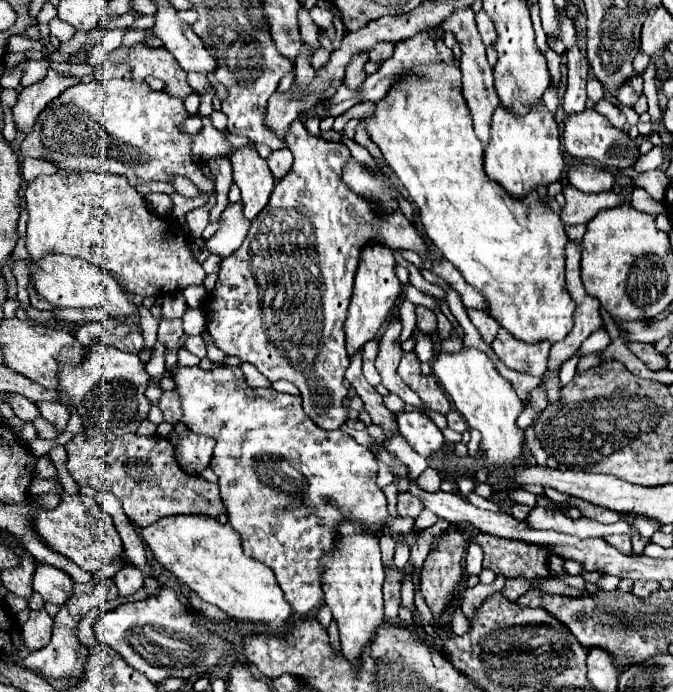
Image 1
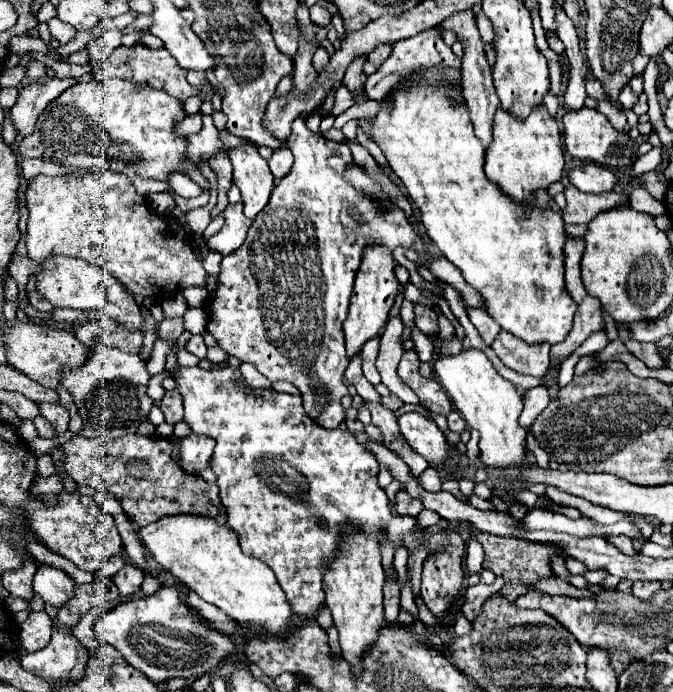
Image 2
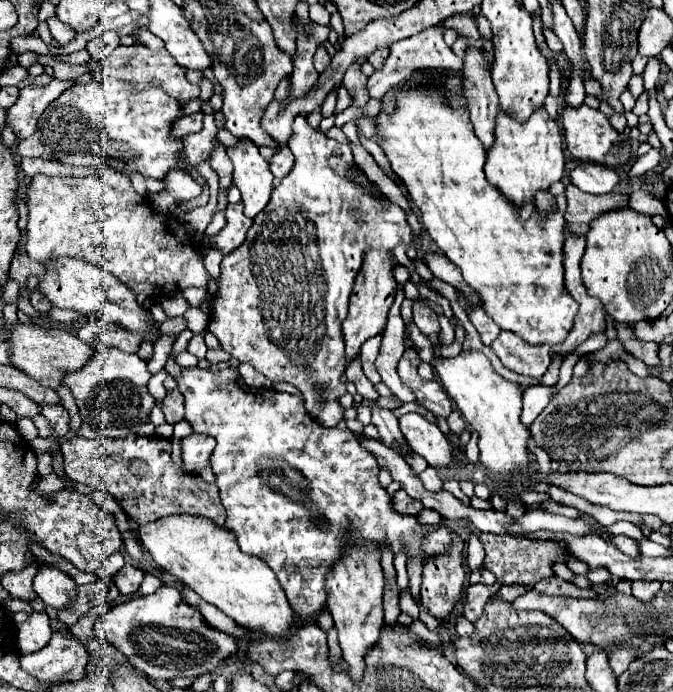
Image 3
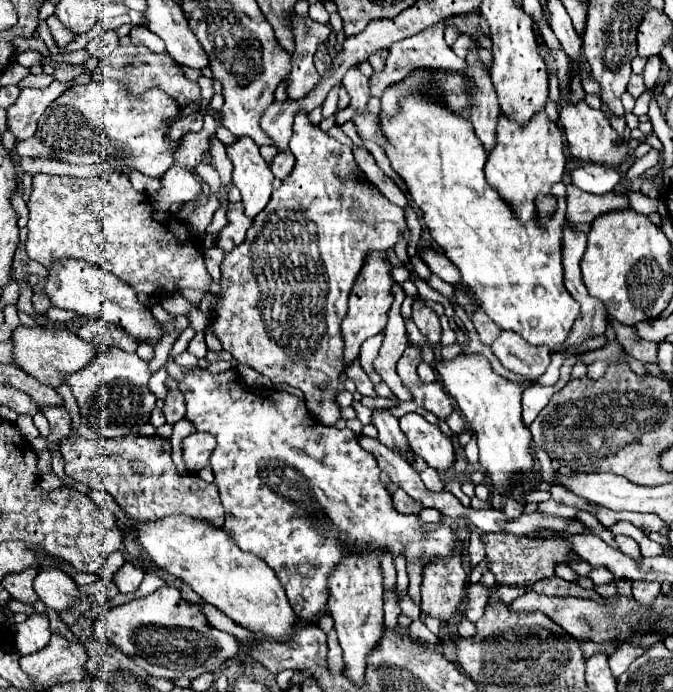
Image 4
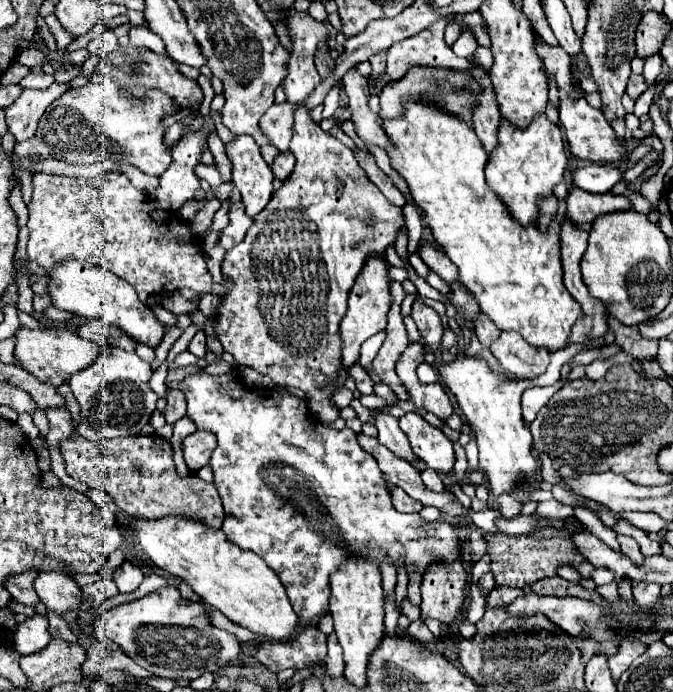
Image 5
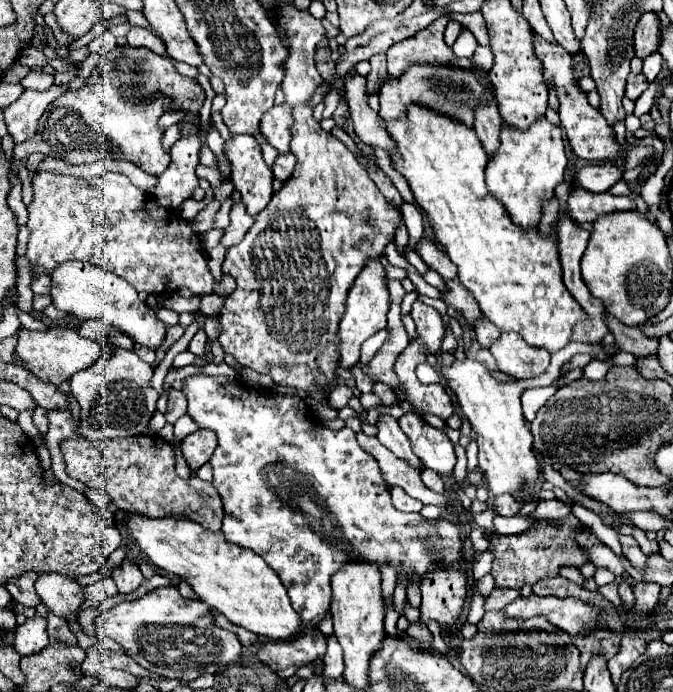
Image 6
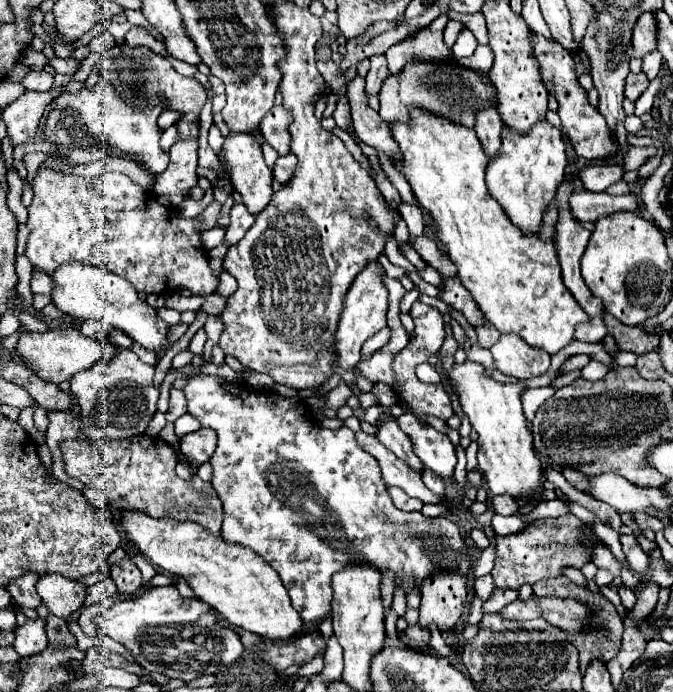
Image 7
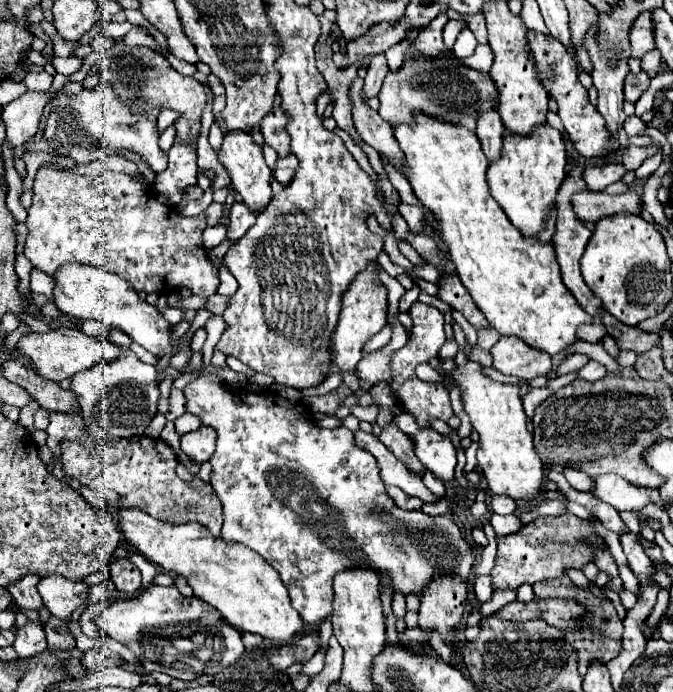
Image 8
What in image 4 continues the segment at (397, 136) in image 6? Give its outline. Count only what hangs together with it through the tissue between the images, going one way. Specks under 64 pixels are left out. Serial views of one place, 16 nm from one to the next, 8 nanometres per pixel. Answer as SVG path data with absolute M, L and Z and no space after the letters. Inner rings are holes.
M408 96L400 100L400 106L402 110L394 118L380 116L380 128L388 138L384 150L392 168L404 178L414 204L422 210L422 218L426 228L430 228L434 242L458 266L462 282L472 290L478 306L500 330L512 330L532 346L548 346L550 350L560 348L570 336L570 328L580 314L578 302L566 292L562 282L560 236L566 208L560 206L544 230L538 220L528 224L518 222L504 200L500 200L500 196L496 196L496 192L486 184L484 146L464 116L446 110L436 100L428 100L424 96Z

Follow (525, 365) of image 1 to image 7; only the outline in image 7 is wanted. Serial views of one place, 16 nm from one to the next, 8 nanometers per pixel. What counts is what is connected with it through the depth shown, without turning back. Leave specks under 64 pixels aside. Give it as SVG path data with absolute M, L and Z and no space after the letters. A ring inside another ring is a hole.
M500 336L500 340L490 348L494 364L502 374L516 378L542 376L550 368L548 352L540 352L520 340L520 336Z

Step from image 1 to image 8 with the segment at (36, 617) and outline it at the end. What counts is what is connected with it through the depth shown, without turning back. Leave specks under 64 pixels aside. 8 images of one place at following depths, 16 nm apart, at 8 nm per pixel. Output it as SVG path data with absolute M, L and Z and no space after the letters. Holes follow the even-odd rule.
M28 622L24 628L18 628L12 646L20 658L40 656L46 650L46 634L42 622Z

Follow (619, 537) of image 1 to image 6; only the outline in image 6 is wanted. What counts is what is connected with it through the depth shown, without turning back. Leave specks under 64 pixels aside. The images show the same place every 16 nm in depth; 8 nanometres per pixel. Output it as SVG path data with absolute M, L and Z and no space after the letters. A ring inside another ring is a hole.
M620 536L620 544L622 544L624 556L630 560L630 564L636 570L644 570L646 568L646 554L640 550L638 542L634 538L630 538L630 536Z

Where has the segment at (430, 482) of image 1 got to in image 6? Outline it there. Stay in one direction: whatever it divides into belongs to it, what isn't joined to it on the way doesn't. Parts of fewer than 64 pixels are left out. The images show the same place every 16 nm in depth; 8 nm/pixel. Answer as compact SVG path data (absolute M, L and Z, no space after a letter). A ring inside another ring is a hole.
M424 468L422 470L422 482L426 484L426 488L430 488L432 492L438 492L438 494L444 494L444 482L438 474L434 474L432 470Z

